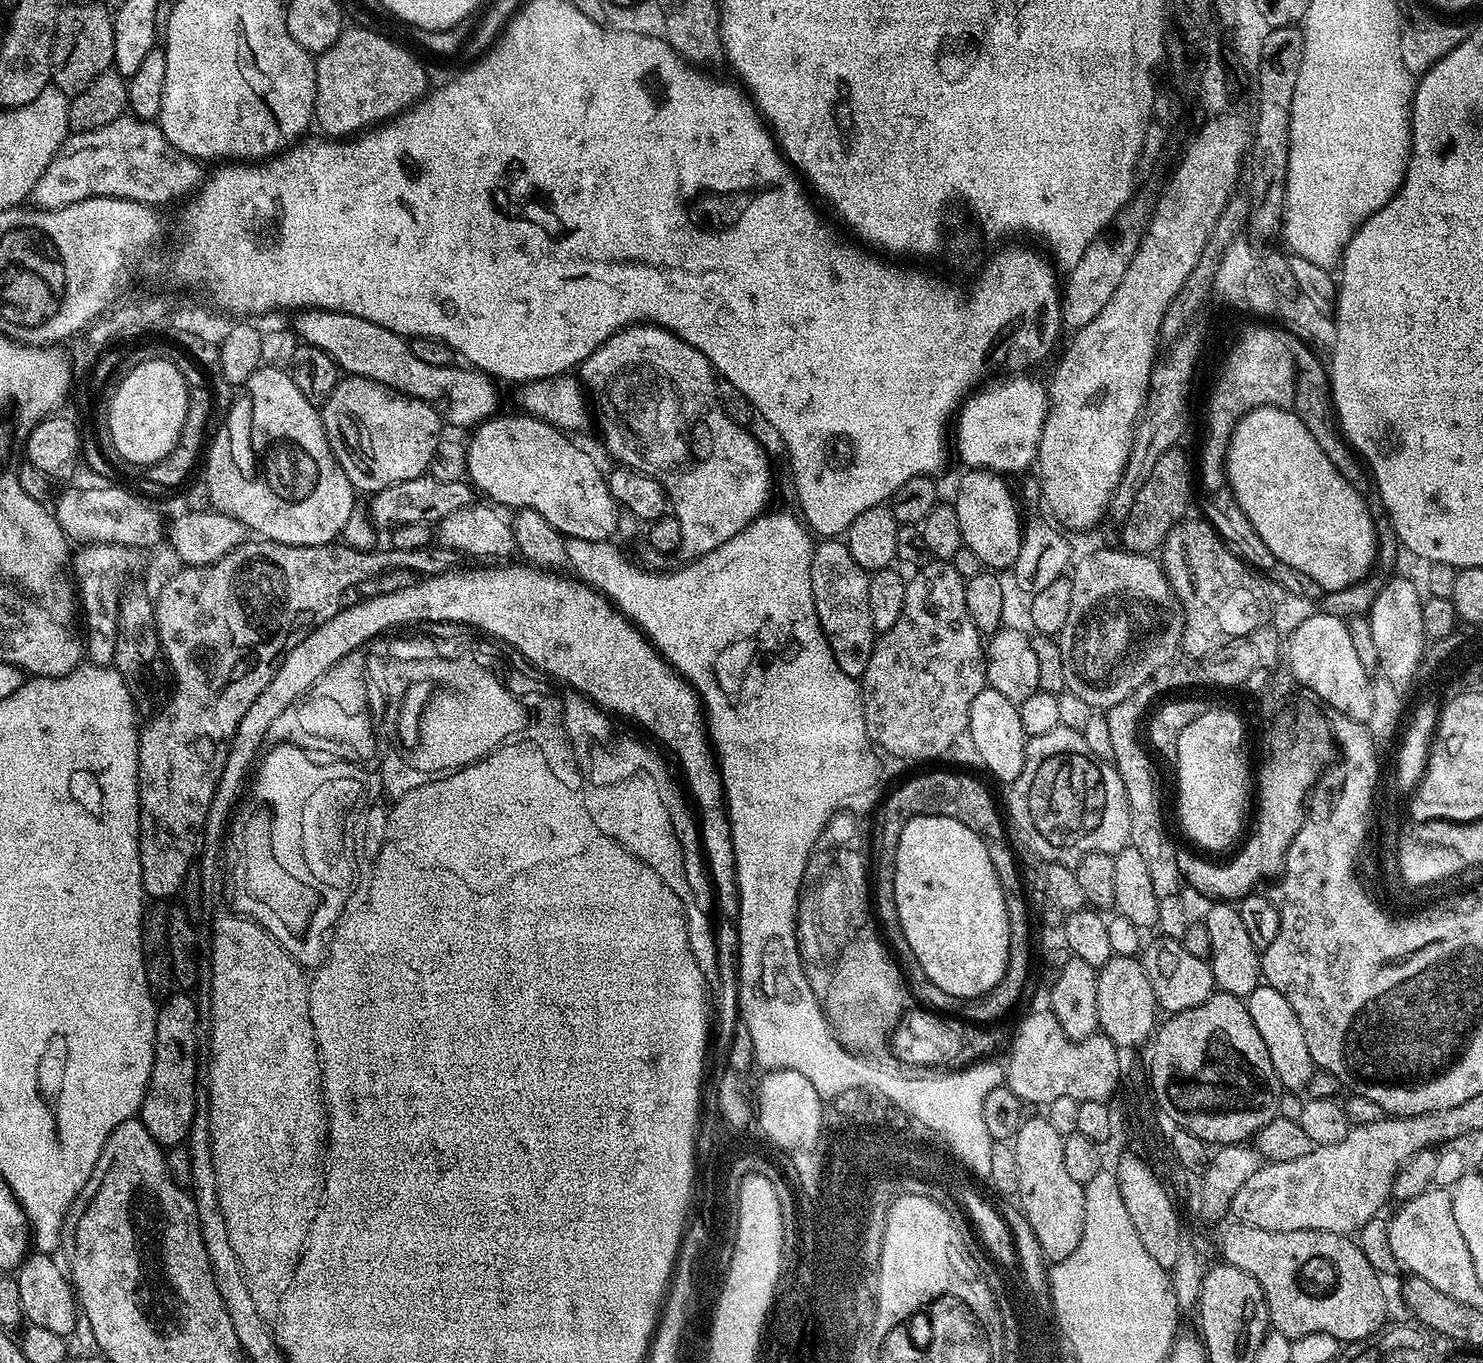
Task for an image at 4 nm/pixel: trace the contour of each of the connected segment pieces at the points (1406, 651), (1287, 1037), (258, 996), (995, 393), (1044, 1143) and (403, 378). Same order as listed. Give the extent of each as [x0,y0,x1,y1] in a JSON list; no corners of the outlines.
[[1366,575,1426,686],[1246,983,1314,1093],[206,915,328,1322],[954,374,1048,474],[1014,1115,1086,1264],[295,308,500,430]]

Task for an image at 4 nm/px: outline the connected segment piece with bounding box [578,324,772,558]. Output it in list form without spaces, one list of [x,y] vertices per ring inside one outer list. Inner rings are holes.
[[[631,324],[630,327],[615,332],[601,348],[594,350],[594,354],[590,354],[590,358],[582,361],[578,366],[578,379],[590,397],[595,423],[596,420],[600,423],[605,450],[623,467],[645,472],[647,476],[654,477],[664,487],[671,515],[675,516],[676,521],[682,526],[682,542],[679,546],[681,553],[685,552],[688,558],[710,554],[710,550],[722,546],[722,542],[730,542],[730,538],[734,538],[734,534],[738,534],[751,520],[757,520],[759,516],[764,515],[769,507],[768,495],[772,492],[772,464],[768,461],[763,446],[748,433],[749,429],[743,424],[736,424],[730,418],[726,418],[722,406],[716,400],[718,377],[711,362],[697,348],[682,342],[682,338],[678,338],[670,330],[660,328],[656,324]]]

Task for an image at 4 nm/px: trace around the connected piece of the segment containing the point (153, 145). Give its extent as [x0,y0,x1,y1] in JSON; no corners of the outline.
[30,114,206,208]

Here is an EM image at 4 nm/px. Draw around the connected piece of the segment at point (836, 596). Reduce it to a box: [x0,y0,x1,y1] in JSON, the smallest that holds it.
[810,538,878,678]

